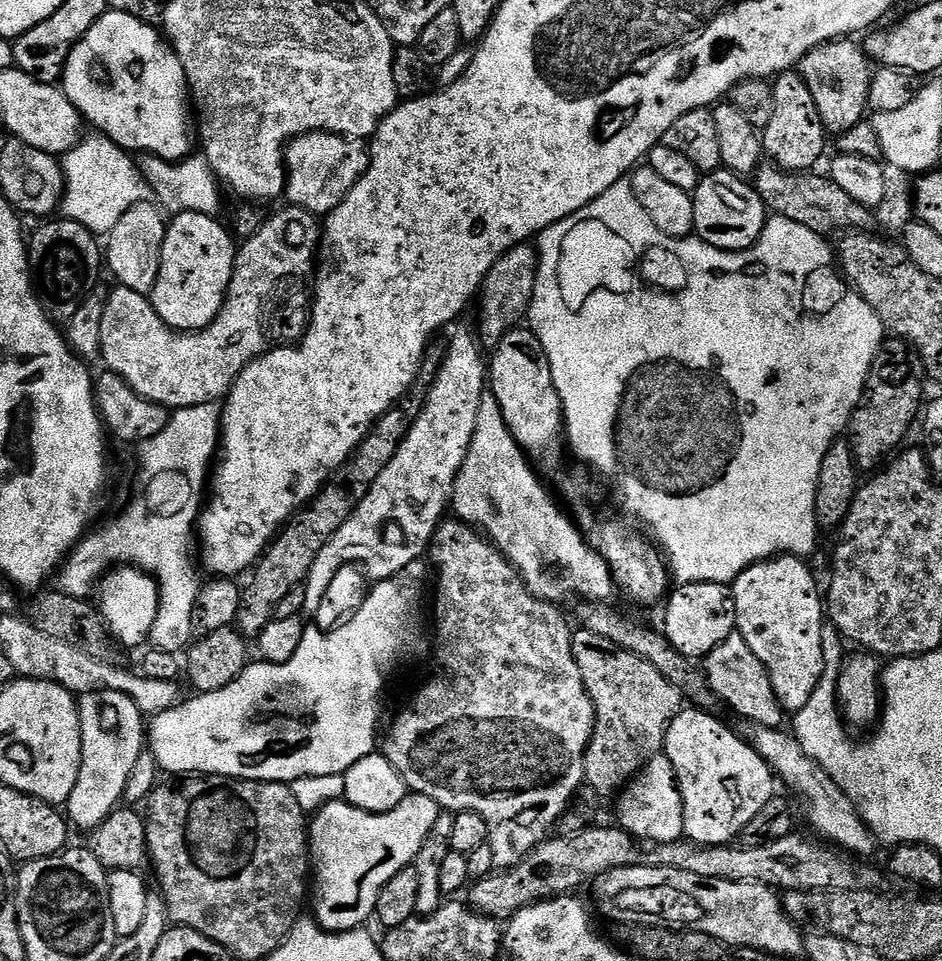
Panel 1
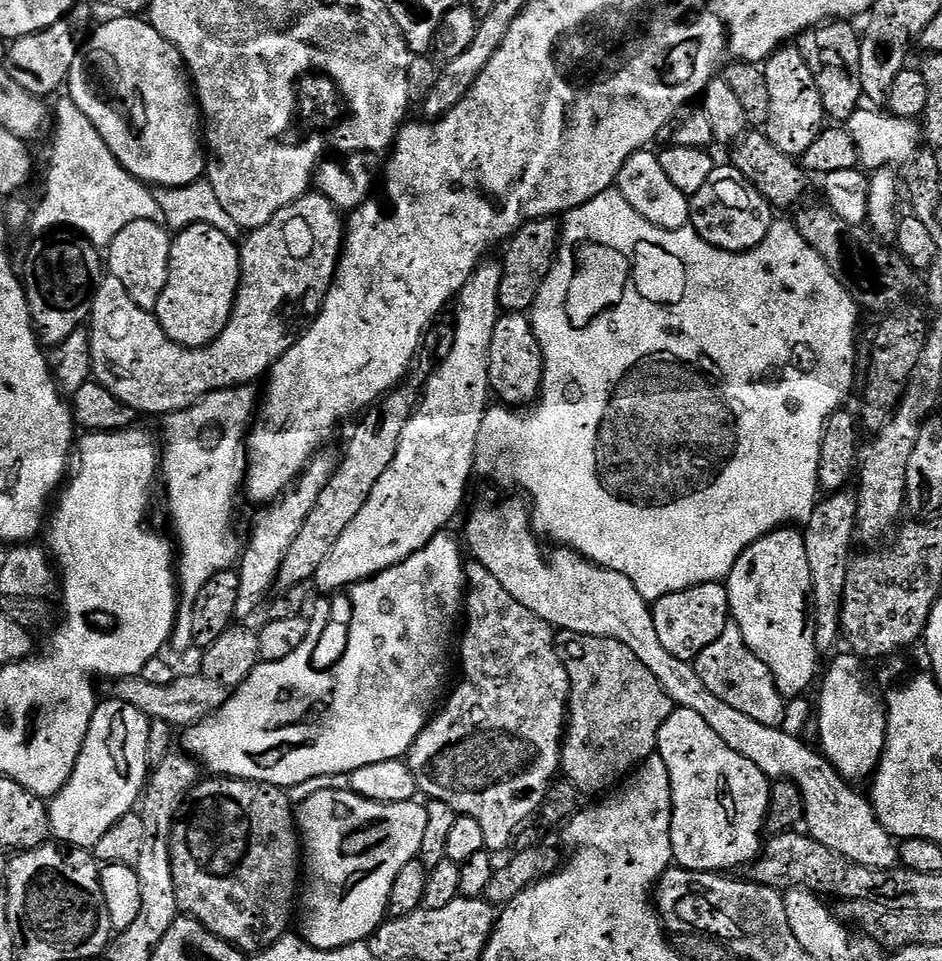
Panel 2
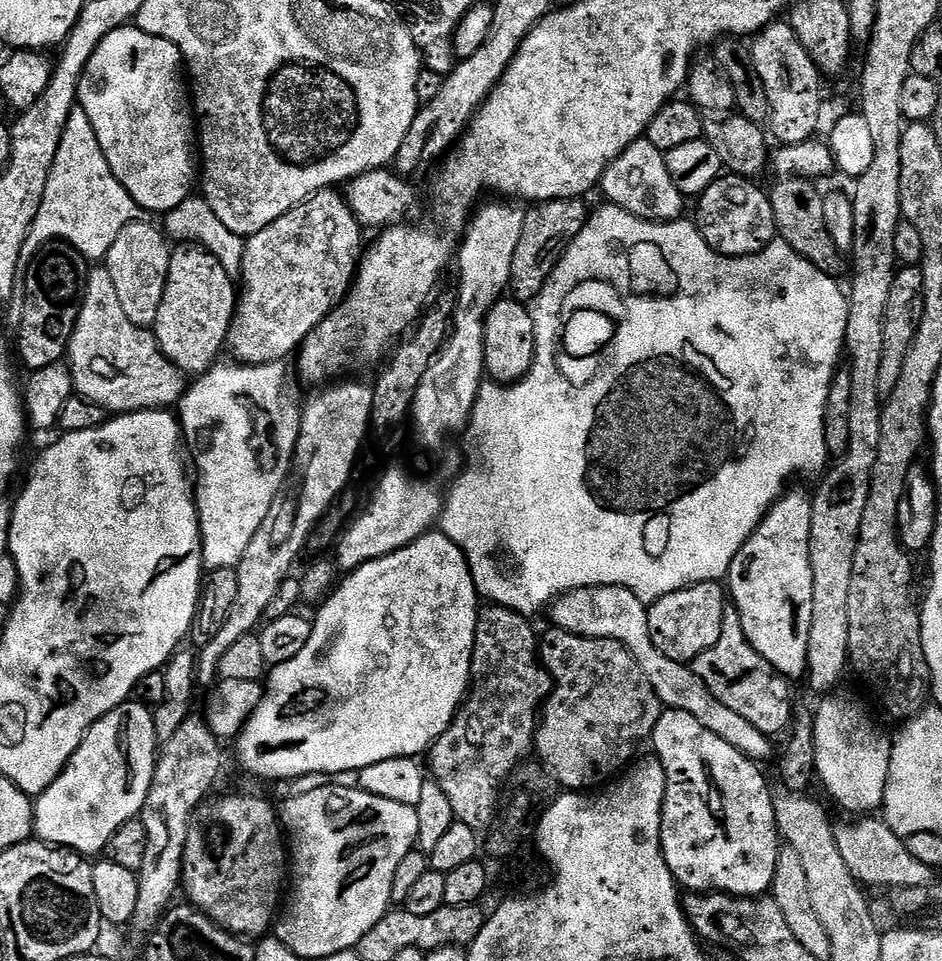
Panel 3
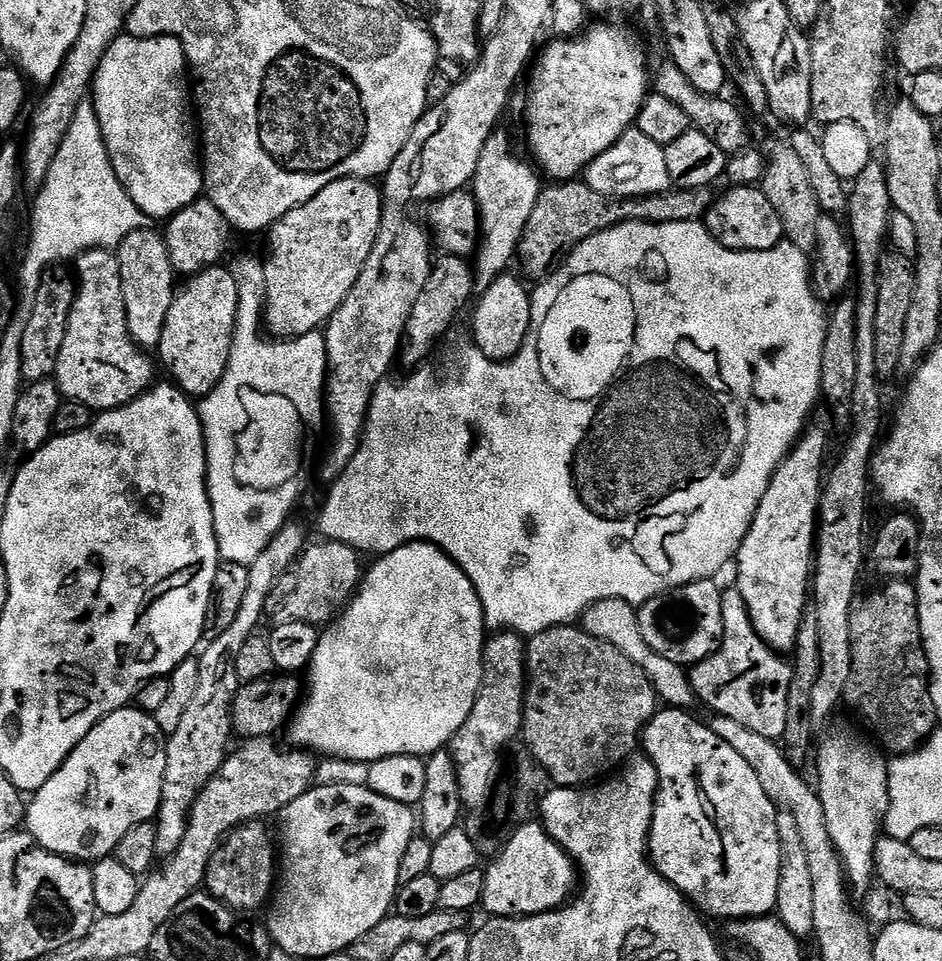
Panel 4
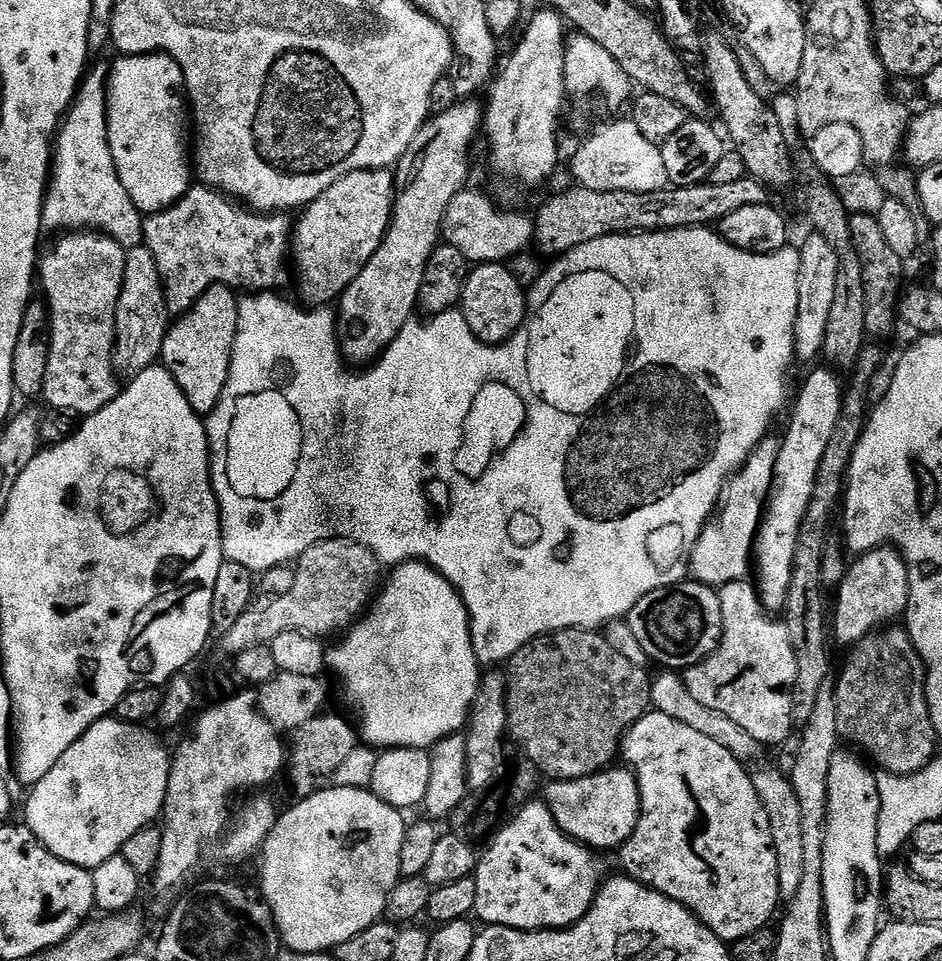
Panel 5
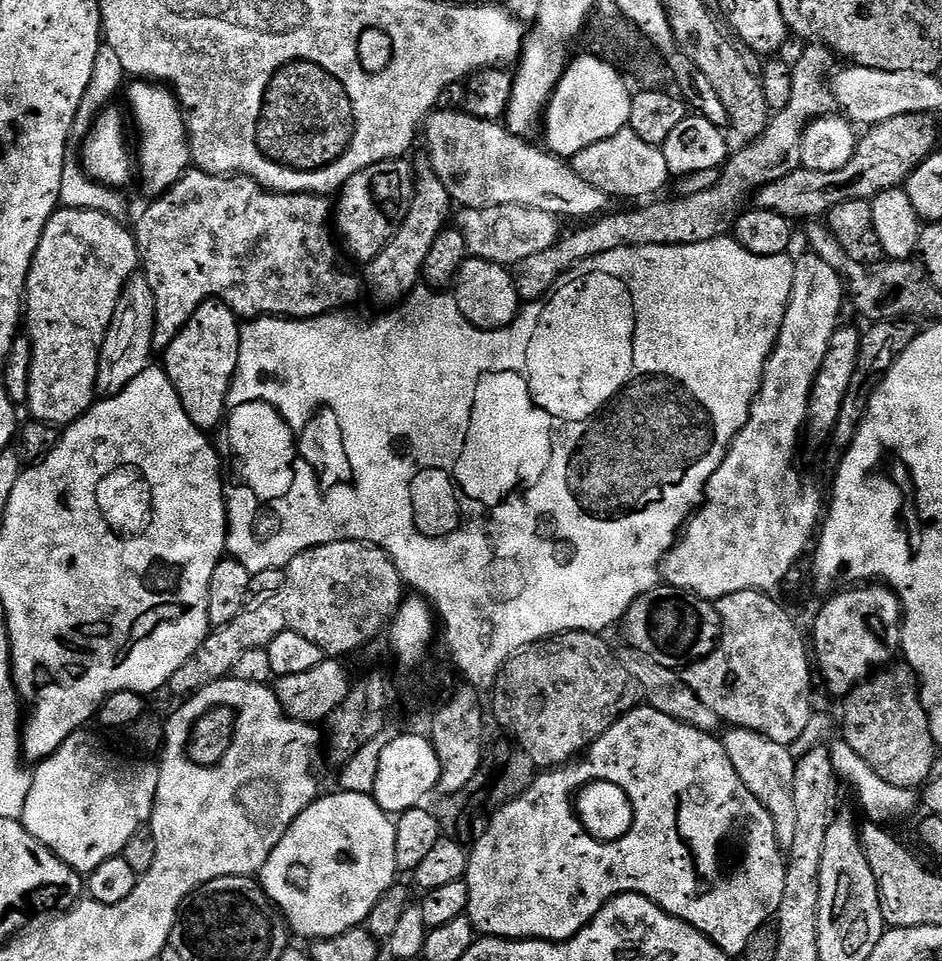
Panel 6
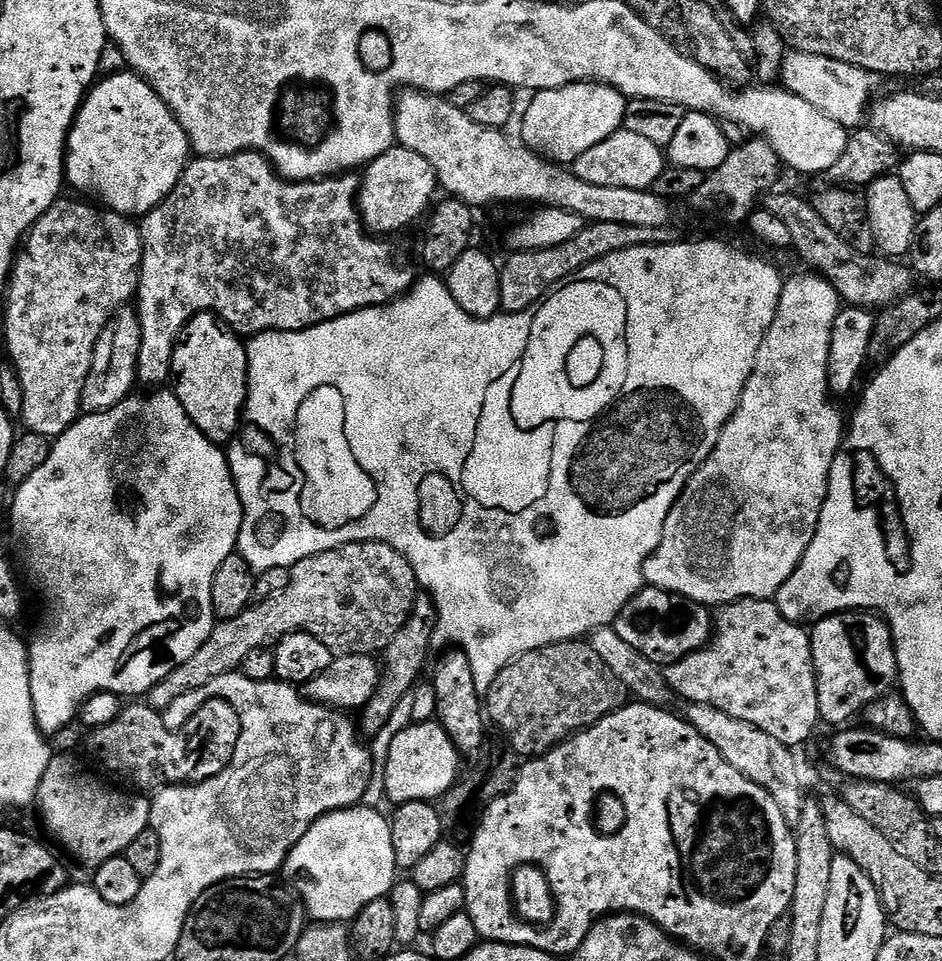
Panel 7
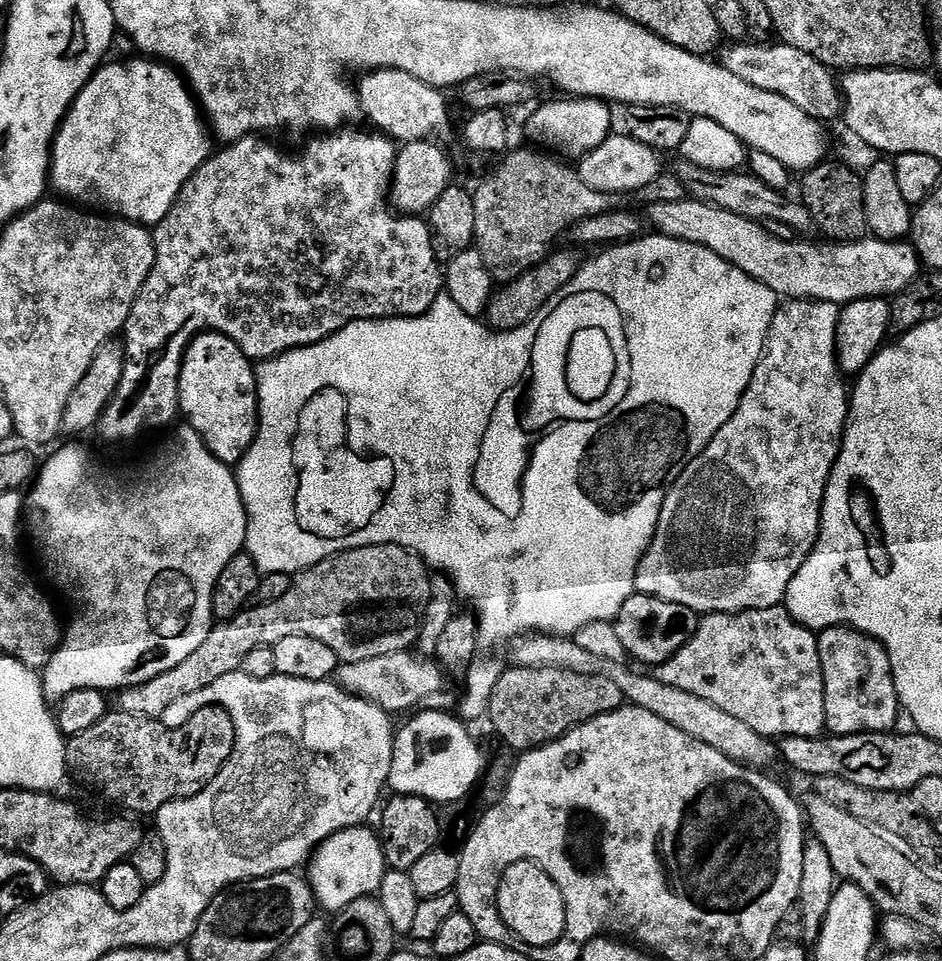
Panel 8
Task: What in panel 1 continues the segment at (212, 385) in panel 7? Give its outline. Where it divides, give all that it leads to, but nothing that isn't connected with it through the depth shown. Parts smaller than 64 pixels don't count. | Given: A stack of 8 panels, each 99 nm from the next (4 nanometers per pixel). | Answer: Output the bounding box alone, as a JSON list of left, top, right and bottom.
[150,212,237,332]

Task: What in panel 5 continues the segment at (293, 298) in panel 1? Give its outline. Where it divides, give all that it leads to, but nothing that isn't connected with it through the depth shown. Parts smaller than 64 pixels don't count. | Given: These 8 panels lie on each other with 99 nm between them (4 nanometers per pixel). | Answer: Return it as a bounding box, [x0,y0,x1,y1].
[38,168,396,418]

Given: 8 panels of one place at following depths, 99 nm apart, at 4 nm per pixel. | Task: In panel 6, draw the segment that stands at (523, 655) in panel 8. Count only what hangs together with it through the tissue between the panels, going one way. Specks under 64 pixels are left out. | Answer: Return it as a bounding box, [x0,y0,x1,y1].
[722,727,798,850]

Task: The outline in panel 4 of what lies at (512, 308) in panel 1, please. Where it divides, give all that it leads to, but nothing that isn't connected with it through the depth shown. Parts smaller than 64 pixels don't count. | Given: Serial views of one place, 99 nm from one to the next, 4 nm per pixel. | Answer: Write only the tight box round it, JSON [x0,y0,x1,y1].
[518,179,714,282]

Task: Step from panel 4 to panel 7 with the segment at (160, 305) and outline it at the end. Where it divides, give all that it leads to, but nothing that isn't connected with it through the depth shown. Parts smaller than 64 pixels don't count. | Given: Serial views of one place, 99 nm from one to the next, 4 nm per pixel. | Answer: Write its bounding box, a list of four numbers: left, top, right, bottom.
[80,306,141,413]

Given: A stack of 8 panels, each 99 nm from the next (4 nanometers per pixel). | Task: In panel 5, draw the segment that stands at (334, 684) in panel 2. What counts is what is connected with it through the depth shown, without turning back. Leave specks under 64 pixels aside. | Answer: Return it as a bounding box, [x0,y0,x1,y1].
[330,560,482,750]

